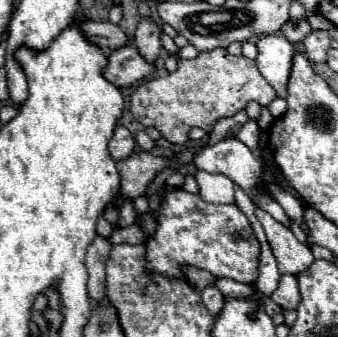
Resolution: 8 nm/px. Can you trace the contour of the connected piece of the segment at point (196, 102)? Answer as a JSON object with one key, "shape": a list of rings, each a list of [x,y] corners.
{"shape":[[[215,48],[199,52],[193,60],[179,58],[179,68],[175,72],[143,82],[131,96],[131,114],[143,126],[157,128],[165,140],[185,144],[191,128],[199,126],[209,132],[219,118],[233,116],[243,110],[249,100],[269,104],[275,98],[275,90],[259,74],[253,60],[233,56],[225,48]]]}

